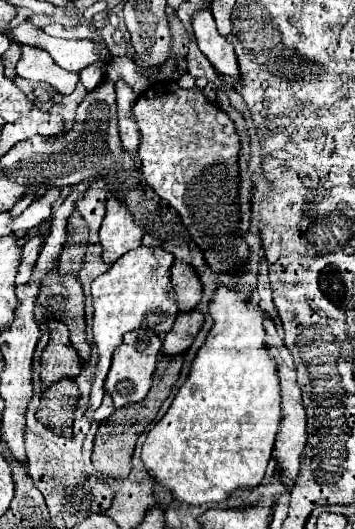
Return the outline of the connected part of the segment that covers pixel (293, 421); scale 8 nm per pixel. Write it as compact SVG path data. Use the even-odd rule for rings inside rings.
M268 319L266 331L268 331L266 343L268 343L268 347L270 347L272 357L278 361L278 375L280 375L280 387L282 387L282 415L284 415L280 433L278 433L278 437L276 437L274 459L276 459L276 465L278 465L276 469L278 469L278 473L280 473L280 477L290 479L292 483L296 483L298 467L300 467L300 465L298 465L298 463L300 463L300 453L304 451L306 437L308 437L308 431L306 431L306 411L304 411L304 405L302 405L300 385L298 385L298 381L296 381L296 367L294 367L294 361L292 361L292 353L290 353L290 349L284 345L282 337L278 335L274 321Z

